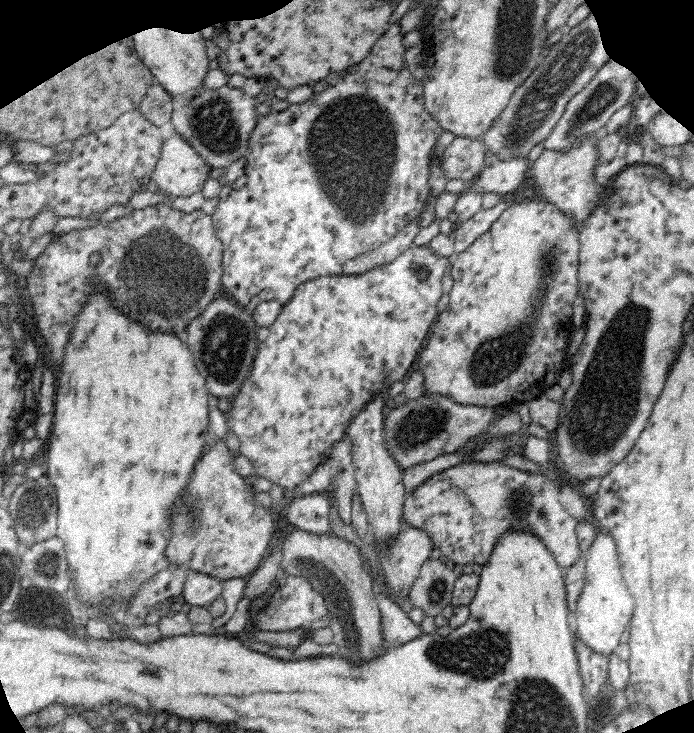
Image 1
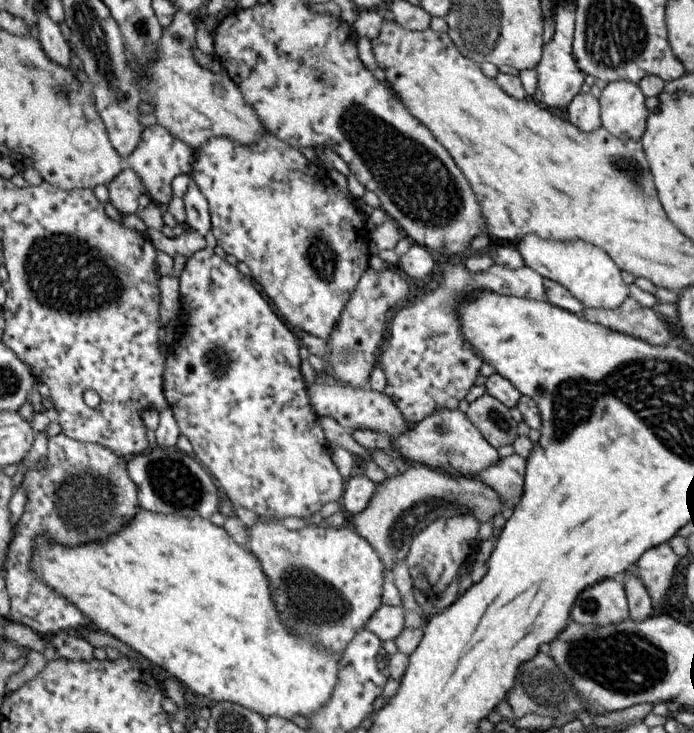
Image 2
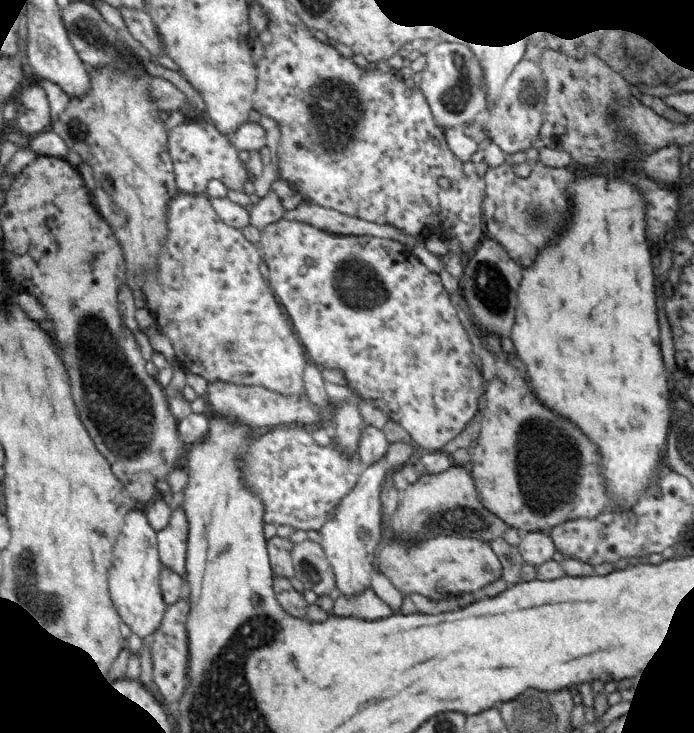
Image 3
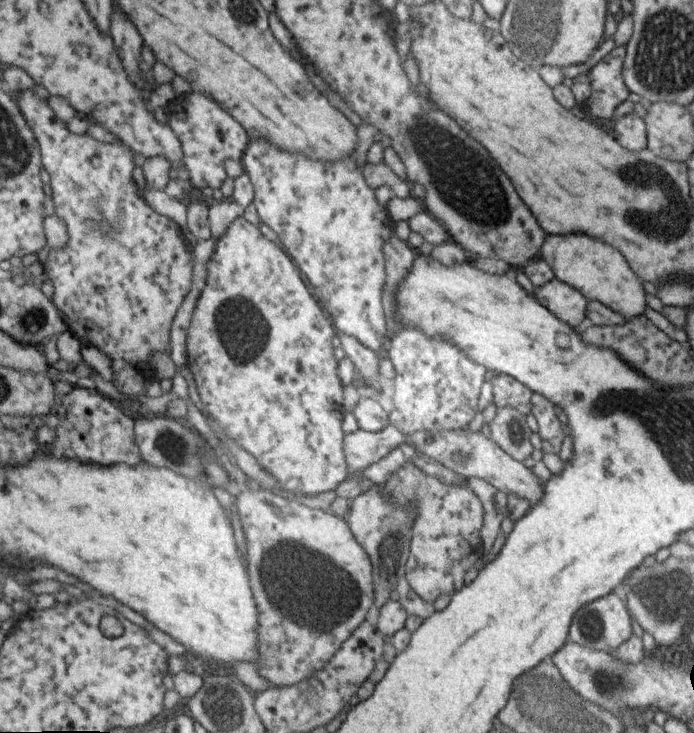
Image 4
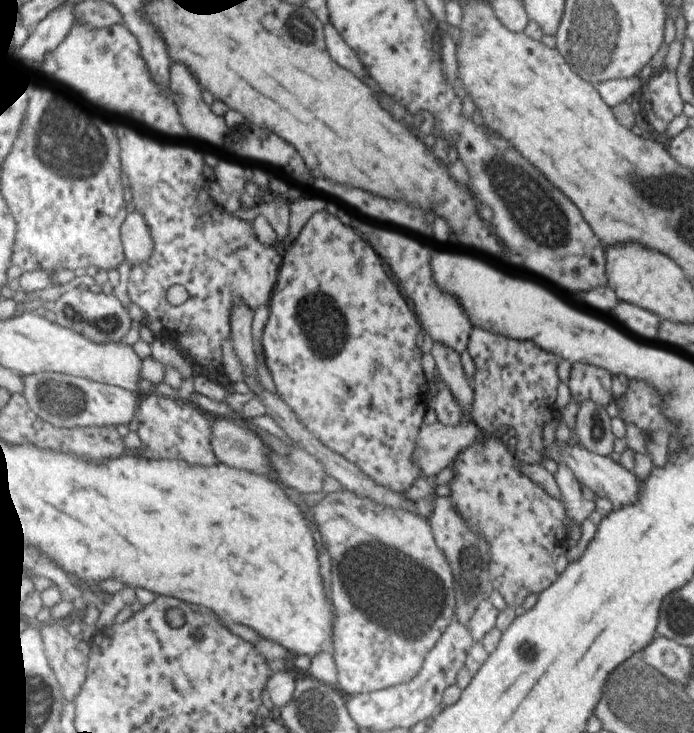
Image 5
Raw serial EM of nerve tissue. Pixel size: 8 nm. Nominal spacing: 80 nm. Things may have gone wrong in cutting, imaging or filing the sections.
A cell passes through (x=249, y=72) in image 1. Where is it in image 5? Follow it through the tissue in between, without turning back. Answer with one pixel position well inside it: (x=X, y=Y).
(x=62, y=173)

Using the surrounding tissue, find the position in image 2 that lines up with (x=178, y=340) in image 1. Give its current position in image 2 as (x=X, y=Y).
(x=150, y=522)

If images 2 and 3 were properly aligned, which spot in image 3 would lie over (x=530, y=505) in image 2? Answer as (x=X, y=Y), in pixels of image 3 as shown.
(x=374, y=629)

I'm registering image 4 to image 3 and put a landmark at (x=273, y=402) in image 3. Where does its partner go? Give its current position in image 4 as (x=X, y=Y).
(x=384, y=313)

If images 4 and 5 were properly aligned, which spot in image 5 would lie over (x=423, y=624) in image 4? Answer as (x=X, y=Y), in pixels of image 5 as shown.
(x=508, y=619)

